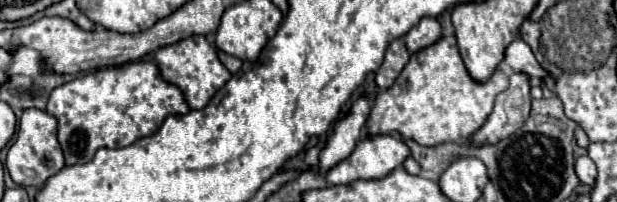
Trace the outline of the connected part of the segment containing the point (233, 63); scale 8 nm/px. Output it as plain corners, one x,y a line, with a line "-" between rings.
217,51
217,55
219,55
221,63
223,63
231,73
235,73
235,71
241,69
241,59
237,59
237,57
233,57
233,55
227,55
227,53
223,53
223,51

